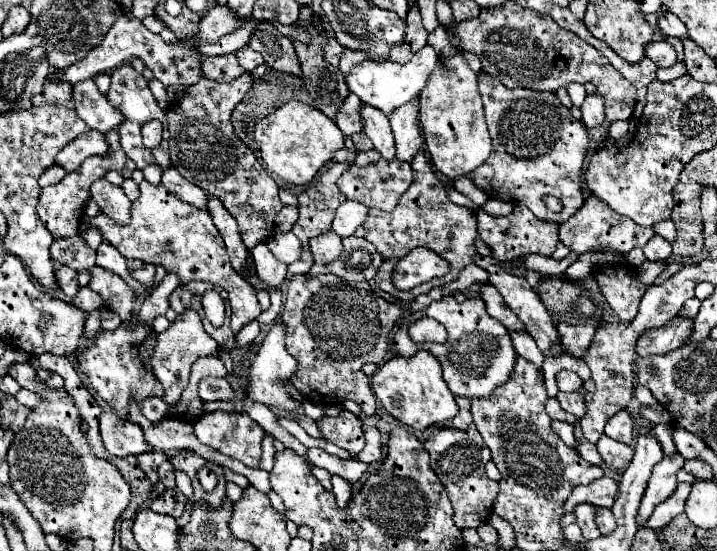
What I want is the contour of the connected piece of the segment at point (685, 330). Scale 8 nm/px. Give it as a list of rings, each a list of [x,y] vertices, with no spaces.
[[[678,315],[676,319],[670,319],[666,325],[642,333],[636,341],[636,353],[640,357],[664,355],[684,345],[688,337],[692,337],[692,329],[694,329],[694,319]]]

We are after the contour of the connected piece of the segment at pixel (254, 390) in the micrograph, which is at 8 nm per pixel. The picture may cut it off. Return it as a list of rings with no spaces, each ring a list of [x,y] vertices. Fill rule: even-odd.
[[[276,323],[270,333],[266,335],[264,343],[260,345],[252,365],[250,365],[250,377],[248,377],[248,385],[246,385],[246,395],[250,401],[254,403],[264,403],[270,409],[282,409],[282,411],[296,411],[300,407],[300,401],[292,399],[288,395],[288,391],[284,389],[284,381],[288,381],[298,369],[298,361],[288,355],[288,351],[284,349],[284,325]]]

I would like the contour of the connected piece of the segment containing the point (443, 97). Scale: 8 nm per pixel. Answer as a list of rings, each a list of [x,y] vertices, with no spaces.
[[[456,53],[438,61],[420,93],[420,125],[426,149],[434,161],[434,167],[450,179],[468,175],[480,167],[492,149],[478,91],[478,79],[480,75],[474,73],[464,57]]]

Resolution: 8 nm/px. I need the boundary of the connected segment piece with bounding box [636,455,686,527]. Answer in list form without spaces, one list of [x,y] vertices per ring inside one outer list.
[[[664,455],[660,463],[656,463],[654,471],[652,471],[652,477],[648,481],[648,487],[646,487],[646,493],[642,497],[642,503],[640,503],[640,511],[638,511],[638,525],[646,525],[648,517],[652,515],[654,507],[664,503],[668,497],[672,497],[672,493],[676,491],[676,473],[682,469],[684,465],[684,457],[682,455]]]

